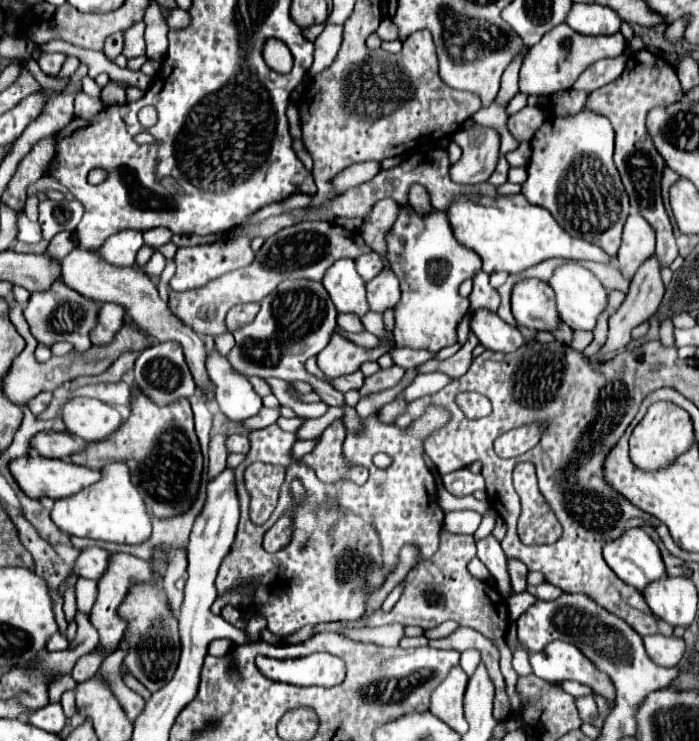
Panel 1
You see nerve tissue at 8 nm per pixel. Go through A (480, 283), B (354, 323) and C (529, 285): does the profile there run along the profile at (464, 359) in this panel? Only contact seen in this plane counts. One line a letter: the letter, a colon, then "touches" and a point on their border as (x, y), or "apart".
A: apart
B: apart
C: apart

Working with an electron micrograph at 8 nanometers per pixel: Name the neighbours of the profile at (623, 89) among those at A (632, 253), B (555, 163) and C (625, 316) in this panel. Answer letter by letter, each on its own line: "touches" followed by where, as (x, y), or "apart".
A: touches (650, 225)
B: touches (613, 153)
C: touches (657, 262)

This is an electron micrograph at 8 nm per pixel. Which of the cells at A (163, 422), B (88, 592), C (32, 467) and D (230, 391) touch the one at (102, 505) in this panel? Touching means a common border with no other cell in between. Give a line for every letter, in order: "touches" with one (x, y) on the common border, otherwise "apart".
A: touches (130, 481)
B: apart
C: touches (81, 489)
D: apart

